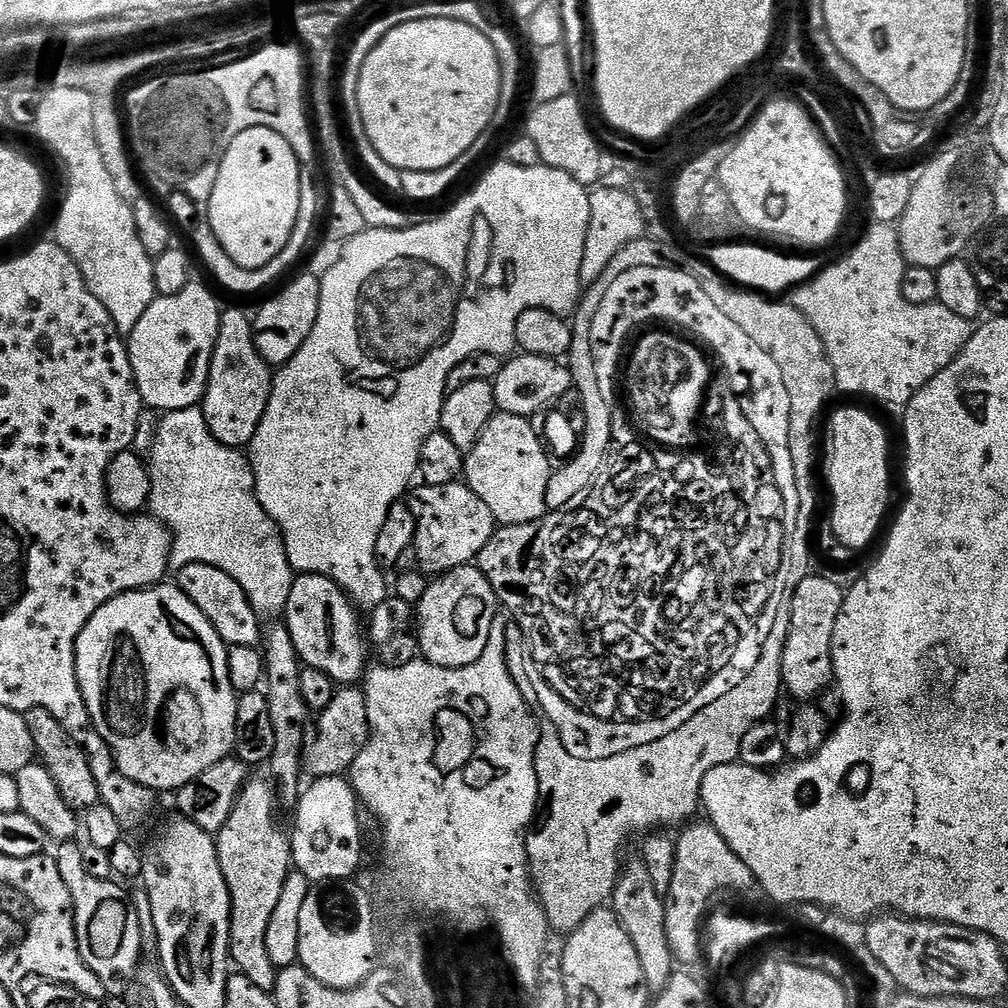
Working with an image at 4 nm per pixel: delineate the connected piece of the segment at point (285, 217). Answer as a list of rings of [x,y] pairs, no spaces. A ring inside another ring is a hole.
[[[251,128],[242,130],[228,144],[226,154],[222,158],[222,166],[218,170],[218,182],[214,182],[214,194],[208,196],[207,224],[214,230],[220,245],[238,262],[242,270],[255,270],[266,266],[270,261],[282,254],[286,242],[290,242],[290,234],[296,229],[298,222],[298,206],[300,205],[300,169],[297,149],[269,128]]]

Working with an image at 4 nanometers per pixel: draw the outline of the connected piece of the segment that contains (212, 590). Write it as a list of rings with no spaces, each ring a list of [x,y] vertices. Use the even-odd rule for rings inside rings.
[[[191,564],[179,569],[178,576],[178,586],[187,594],[190,602],[194,602],[194,606],[206,614],[210,626],[214,626],[225,645],[255,648],[261,643],[262,621],[254,614],[242,586],[238,586],[238,582],[234,582],[226,570],[218,570],[218,566],[209,564]]]

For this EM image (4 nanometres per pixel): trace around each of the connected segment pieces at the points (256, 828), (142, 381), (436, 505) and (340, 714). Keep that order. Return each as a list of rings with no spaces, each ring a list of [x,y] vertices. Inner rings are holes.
[[[249,778],[244,782],[244,788],[238,794],[234,802],[234,810],[230,818],[226,818],[226,826],[215,833],[216,849],[218,850],[218,862],[222,866],[222,878],[226,878],[226,886],[230,890],[230,906],[232,917],[230,918],[230,942],[228,951],[233,965],[238,967],[239,975],[250,978],[254,986],[262,986],[262,990],[275,993],[277,969],[274,962],[270,962],[270,953],[266,951],[266,929],[270,927],[270,918],[274,915],[274,909],[278,906],[278,897],[282,894],[282,886],[286,886],[286,878],[293,871],[292,842],[287,831],[280,829],[276,821],[278,811],[278,792],[267,779],[255,780]]]
[[[193,282],[178,294],[157,296],[127,337],[128,357],[141,401],[163,414],[197,407],[208,389],[208,371],[220,329],[222,304],[204,284]]]
[[[464,482],[446,486],[421,483],[411,489],[410,503],[416,523],[418,568],[432,578],[456,568],[469,567],[498,527],[494,514],[490,514],[490,506],[486,506],[486,502]]]
[[[356,686],[339,689],[330,706],[317,717],[311,742],[305,747],[303,773],[311,779],[339,776],[347,773],[358,754],[361,753],[369,736],[369,714],[363,691]]]

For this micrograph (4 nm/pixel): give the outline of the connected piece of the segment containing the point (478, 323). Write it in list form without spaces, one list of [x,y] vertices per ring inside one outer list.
[[[499,163],[473,186],[472,192],[466,193],[449,212],[442,213],[437,220],[428,220],[425,224],[424,221],[417,222],[412,228],[402,230],[367,227],[339,249],[340,257],[320,280],[320,305],[314,330],[310,330],[298,354],[294,354],[294,358],[290,358],[290,362],[273,375],[270,402],[266,406],[266,414],[262,414],[262,422],[258,422],[258,430],[250,445],[258,502],[262,502],[266,514],[270,514],[272,521],[280,528],[293,573],[330,577],[339,588],[348,593],[349,600],[360,610],[377,608],[383,600],[389,599],[390,584],[389,581],[388,584],[384,581],[385,569],[381,568],[374,554],[374,546],[378,546],[378,530],[382,530],[382,522],[386,522],[390,506],[397,504],[403,497],[400,495],[404,491],[405,495],[417,479],[422,442],[426,442],[426,438],[430,438],[430,434],[440,427],[450,370],[454,370],[458,362],[477,356],[479,352],[507,357],[516,348],[518,318],[528,308],[545,308],[567,317],[575,313],[580,302],[582,285],[579,271],[591,216],[589,189],[579,184],[566,170],[543,163],[538,166]]]

